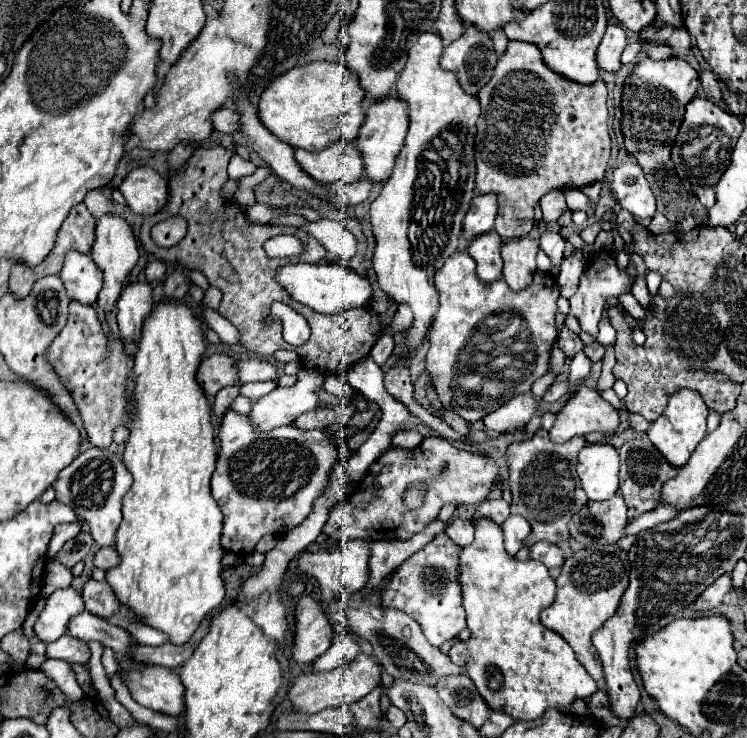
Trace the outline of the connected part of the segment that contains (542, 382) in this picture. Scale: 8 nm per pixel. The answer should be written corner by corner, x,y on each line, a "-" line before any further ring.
547,372
545,376
541,376
535,384
533,384
533,388
531,388
531,394
533,394
533,398
537,400
537,402
541,402
543,400
543,394
547,392
547,388
555,382
555,378
557,378
557,374
555,372

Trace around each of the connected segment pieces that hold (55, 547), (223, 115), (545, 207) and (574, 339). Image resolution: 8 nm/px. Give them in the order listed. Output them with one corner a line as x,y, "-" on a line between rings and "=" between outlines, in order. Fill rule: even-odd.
81,522
57,524
57,526
55,526
55,532
53,532
53,538
51,538
51,542
49,542
49,554
57,554
69,538
75,538
75,536
81,532
81,528
83,528
=
225,106
211,114
211,122
217,132
231,134
233,130
239,130
239,114
233,112
231,108
225,108
=
553,190
541,198
541,210
543,210
543,220
545,222
555,222
563,212
567,212
565,196
563,190
=
563,326
561,334
559,334
559,348
561,348
561,352
563,352
567,358
573,358
579,350
583,350
583,342
579,340
577,334
573,334
571,330
567,330
567,328

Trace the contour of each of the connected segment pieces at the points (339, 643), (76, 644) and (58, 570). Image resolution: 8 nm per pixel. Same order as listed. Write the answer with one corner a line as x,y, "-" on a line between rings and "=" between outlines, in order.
337,634
333,644
329,646
329,650
323,656
319,656
319,660
313,662
313,668
315,668
315,672
335,670
335,668
355,660
359,652
361,652
361,648
359,648
359,644
351,636
=
65,634
63,638
47,644
47,656
65,660
69,664
87,664
87,660
91,658
91,652
83,640
77,640
=
49,562
47,568
45,568
45,580
43,580
41,594
47,598
47,596
51,596
55,590
71,586
71,580
73,580
71,570
65,570
63,566
59,566
59,562

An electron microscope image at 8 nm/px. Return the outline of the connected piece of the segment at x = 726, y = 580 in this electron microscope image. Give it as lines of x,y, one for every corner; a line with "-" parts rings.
727,572
727,574
723,574
719,580
715,580
715,584
711,584
711,588
707,588
697,600
695,600
695,604
693,604
693,608
695,610
711,610
711,608
717,608
721,602
723,602
723,598
725,598
725,594
727,592
731,592
731,572

